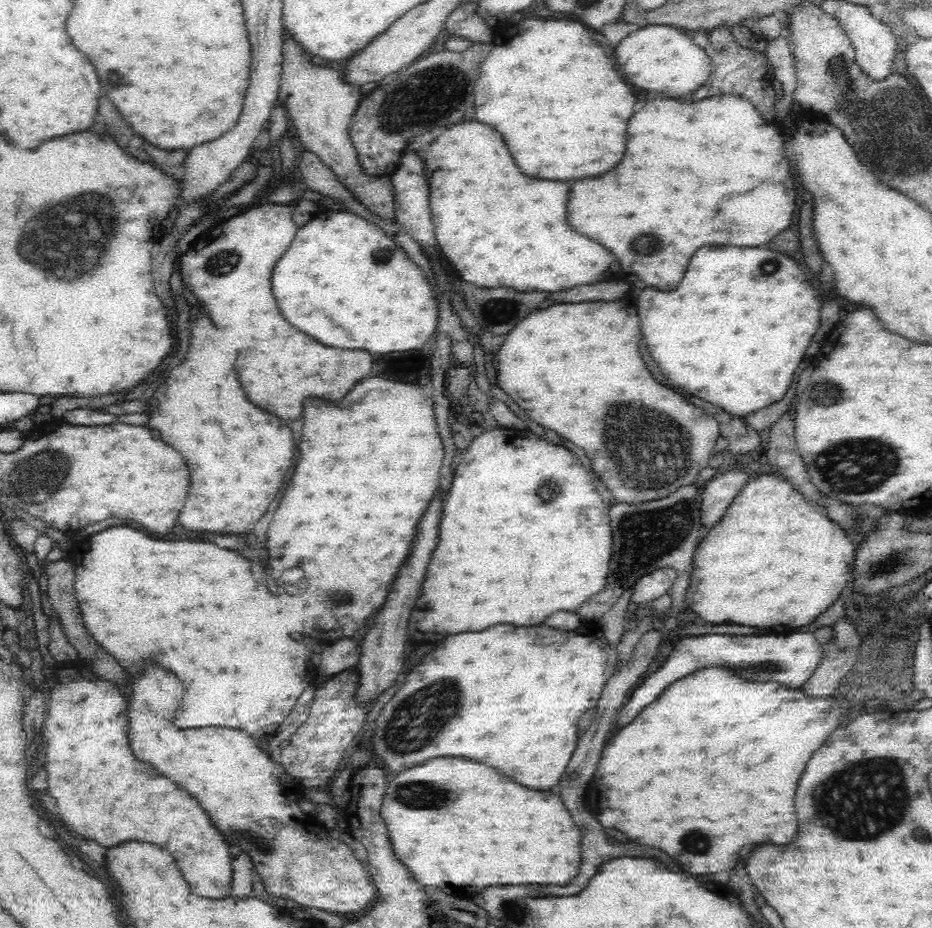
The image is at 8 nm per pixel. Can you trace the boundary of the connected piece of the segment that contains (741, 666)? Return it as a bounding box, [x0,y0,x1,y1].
[616,632,823,730]

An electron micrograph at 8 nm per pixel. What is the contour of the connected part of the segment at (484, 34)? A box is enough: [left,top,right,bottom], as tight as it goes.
[442,2,494,43]

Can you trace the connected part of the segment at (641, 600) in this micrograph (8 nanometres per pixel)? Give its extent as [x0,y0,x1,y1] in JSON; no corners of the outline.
[631,566,677,606]

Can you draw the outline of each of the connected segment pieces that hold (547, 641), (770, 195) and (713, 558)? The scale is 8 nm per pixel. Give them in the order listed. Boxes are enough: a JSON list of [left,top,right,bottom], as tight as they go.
[[372,622,618,790],[568,94,796,290],[685,474,856,629]]

